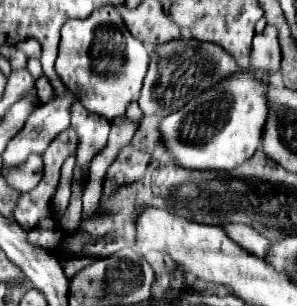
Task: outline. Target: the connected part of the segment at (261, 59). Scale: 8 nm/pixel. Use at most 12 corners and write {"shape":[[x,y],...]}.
{"shape":[[277,30],[253,38],[251,66],[265,74],[281,70]]}

